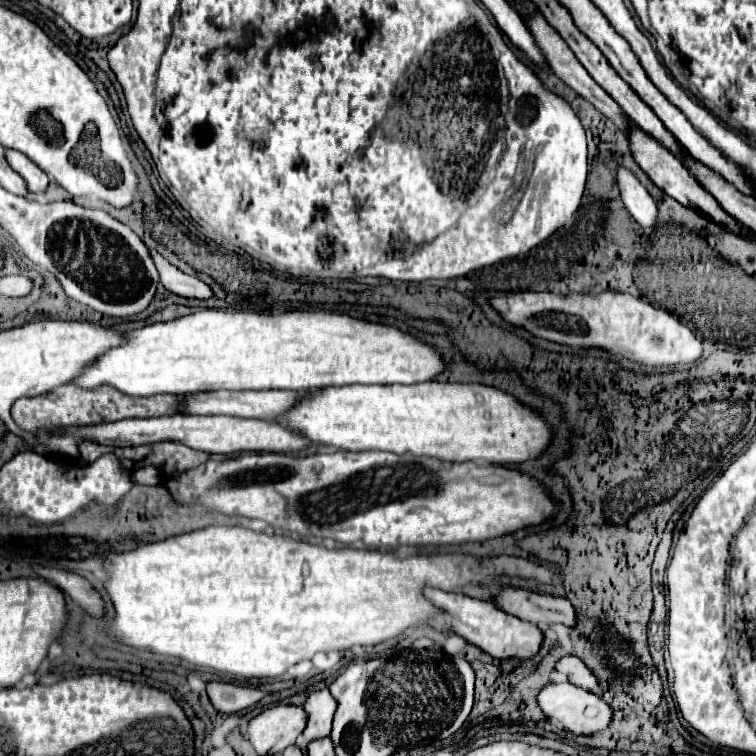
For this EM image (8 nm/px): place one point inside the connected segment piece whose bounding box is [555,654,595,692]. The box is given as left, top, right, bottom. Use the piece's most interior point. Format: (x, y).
(572, 668)

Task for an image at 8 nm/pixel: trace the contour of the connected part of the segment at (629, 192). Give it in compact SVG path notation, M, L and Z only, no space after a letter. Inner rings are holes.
M627 168L617 170L617 182L625 208L631 212L635 222L643 228L655 226L659 208L657 202L651 198L651 194L641 186L641 182Z

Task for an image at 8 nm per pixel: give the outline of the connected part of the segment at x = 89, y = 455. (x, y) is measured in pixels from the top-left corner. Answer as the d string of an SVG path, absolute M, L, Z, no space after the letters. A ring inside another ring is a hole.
M85 442L81 444L81 448L85 448L85 456L81 456L85 462L95 462L99 456L107 454L107 446L99 446L93 442Z

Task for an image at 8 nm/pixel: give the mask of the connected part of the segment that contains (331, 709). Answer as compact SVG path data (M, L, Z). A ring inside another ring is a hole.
M329 688L311 692L303 704L303 710L307 714L307 726L303 730L303 738L311 742L315 738L329 736L331 722L337 710L337 700L331 696Z

